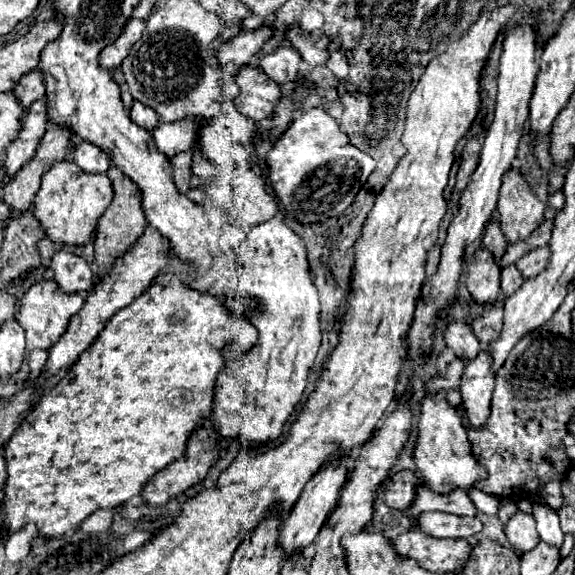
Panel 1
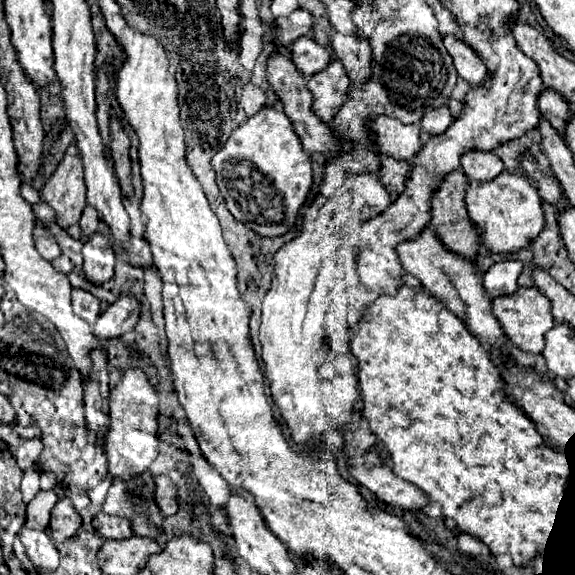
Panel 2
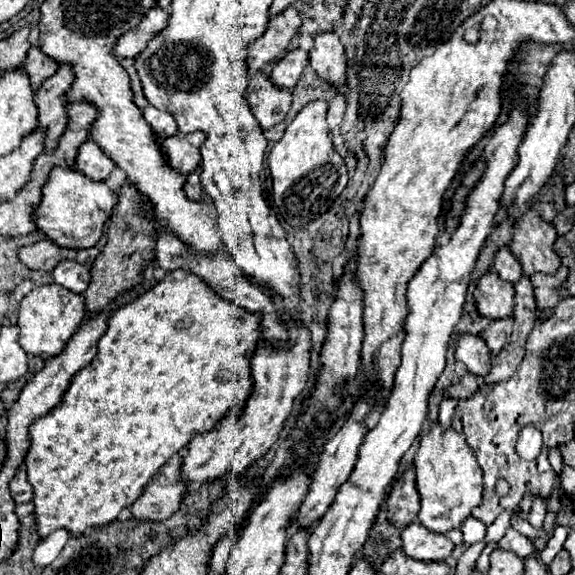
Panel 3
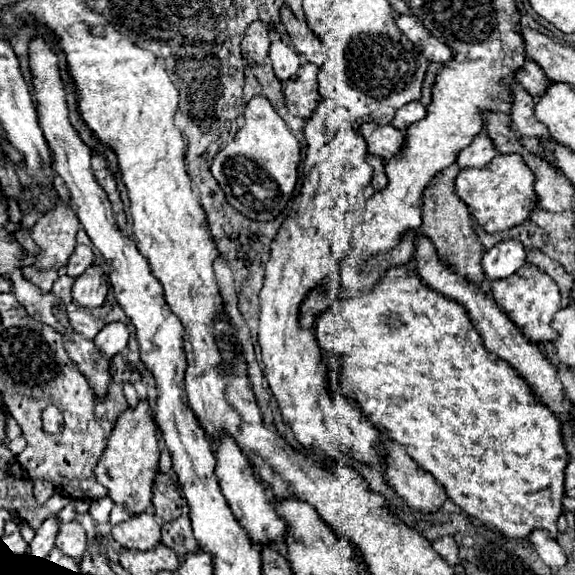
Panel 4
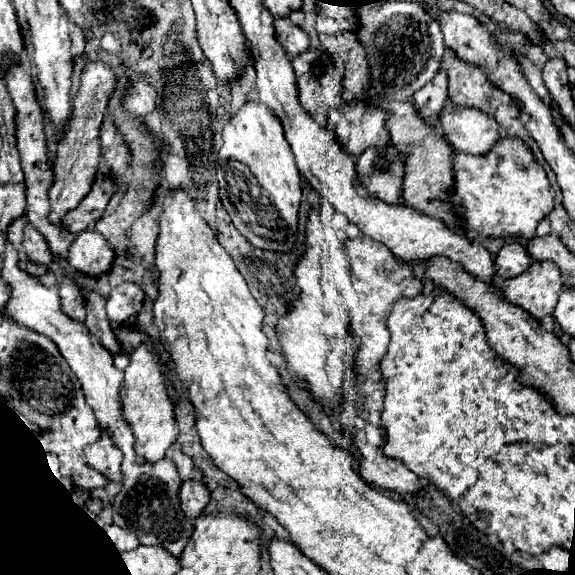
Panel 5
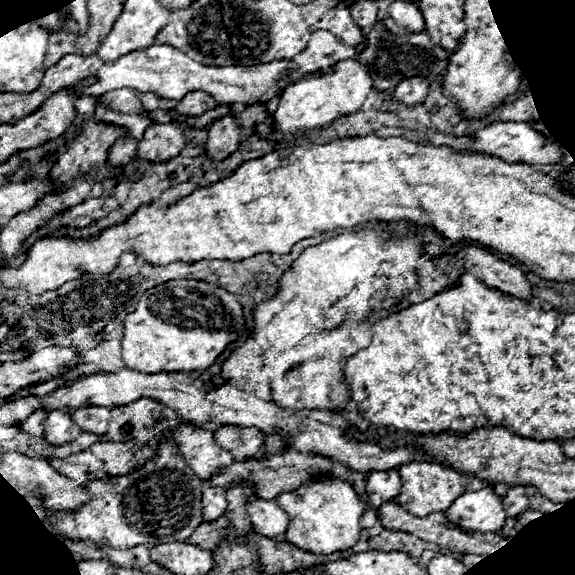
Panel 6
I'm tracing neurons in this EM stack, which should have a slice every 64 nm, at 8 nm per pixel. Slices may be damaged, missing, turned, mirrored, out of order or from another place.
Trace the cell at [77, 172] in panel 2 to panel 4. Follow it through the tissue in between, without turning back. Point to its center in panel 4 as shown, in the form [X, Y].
[54, 234]

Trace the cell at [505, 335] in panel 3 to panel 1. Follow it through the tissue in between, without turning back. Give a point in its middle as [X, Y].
[487, 327]

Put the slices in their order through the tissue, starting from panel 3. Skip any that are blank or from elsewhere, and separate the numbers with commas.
3, 4, 1, 2, 6, 5

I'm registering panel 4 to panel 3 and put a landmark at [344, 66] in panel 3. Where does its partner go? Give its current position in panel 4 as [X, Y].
[236, 62]

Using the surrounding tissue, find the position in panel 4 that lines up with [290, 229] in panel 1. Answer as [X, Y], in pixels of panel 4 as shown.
[285, 232]

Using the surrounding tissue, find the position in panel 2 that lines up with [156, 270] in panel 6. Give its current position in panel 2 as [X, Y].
[203, 184]

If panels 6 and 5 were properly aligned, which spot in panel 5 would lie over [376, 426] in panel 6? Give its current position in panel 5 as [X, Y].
[453, 293]

